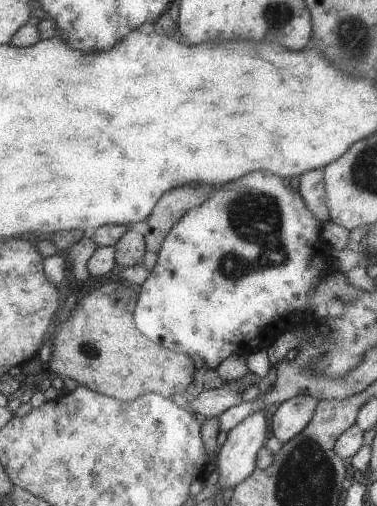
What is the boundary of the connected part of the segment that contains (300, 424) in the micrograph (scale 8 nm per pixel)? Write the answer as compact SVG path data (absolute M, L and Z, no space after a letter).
M299 395L282 403L271 418L271 432L286 443L310 425L321 401L310 395Z

